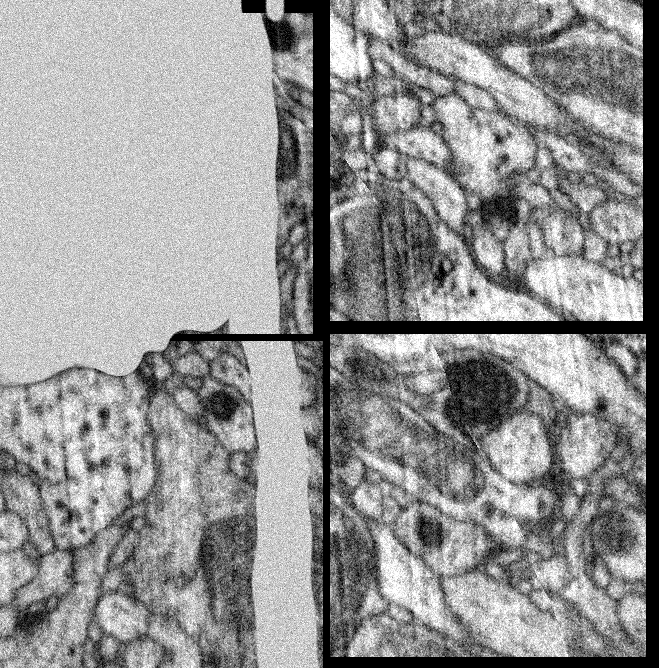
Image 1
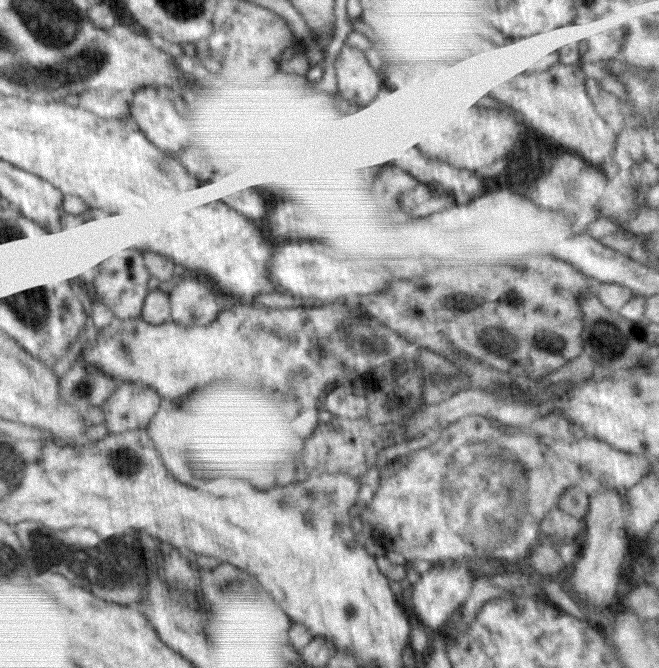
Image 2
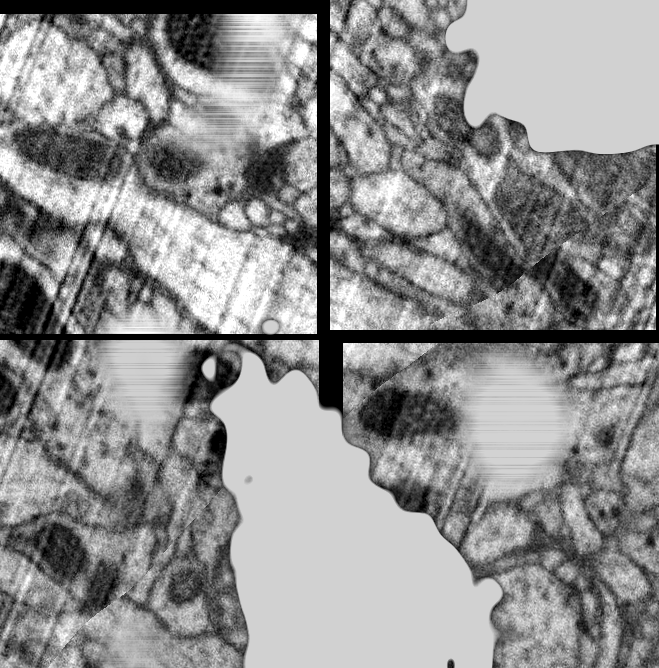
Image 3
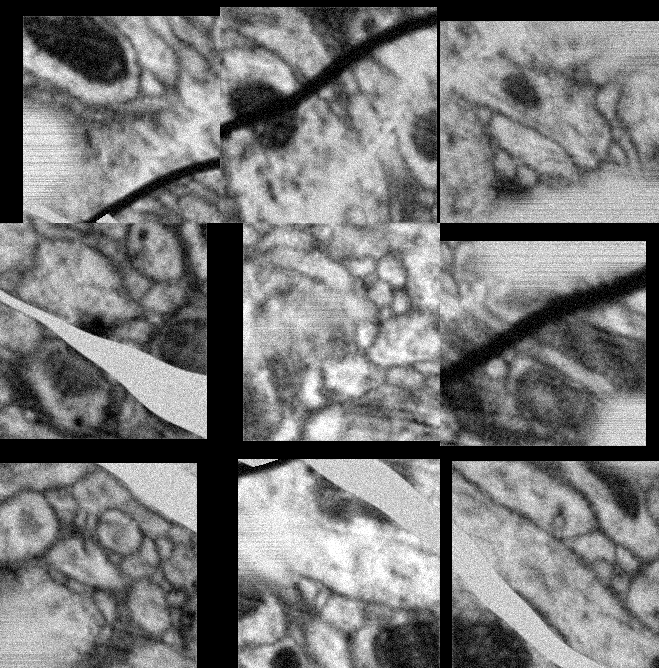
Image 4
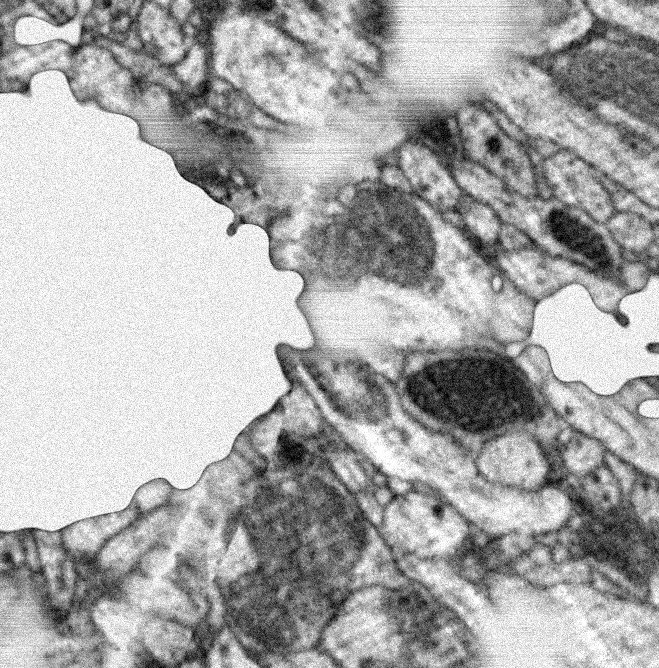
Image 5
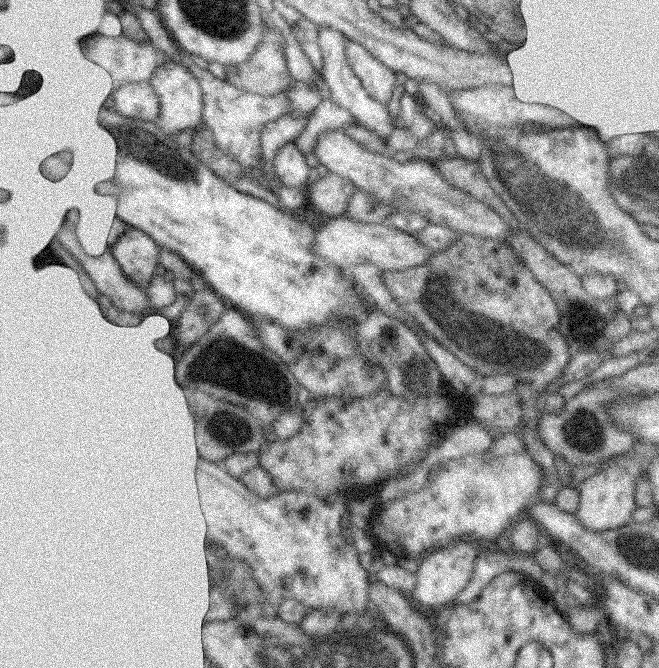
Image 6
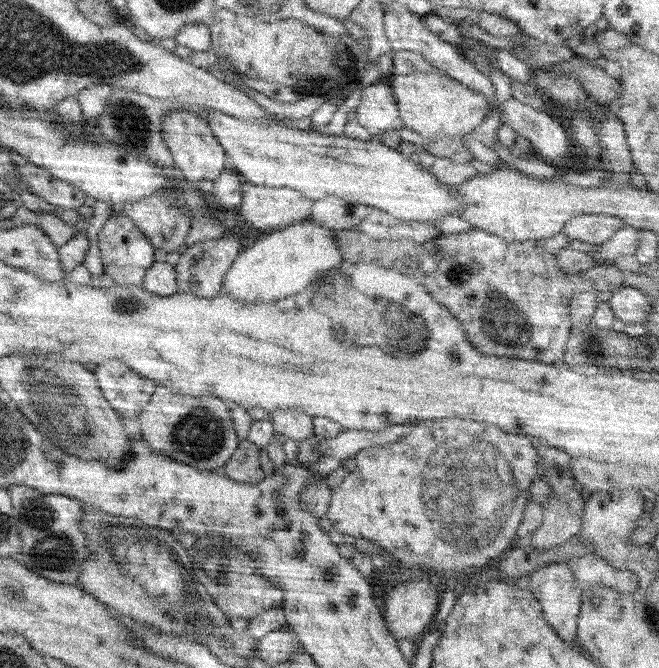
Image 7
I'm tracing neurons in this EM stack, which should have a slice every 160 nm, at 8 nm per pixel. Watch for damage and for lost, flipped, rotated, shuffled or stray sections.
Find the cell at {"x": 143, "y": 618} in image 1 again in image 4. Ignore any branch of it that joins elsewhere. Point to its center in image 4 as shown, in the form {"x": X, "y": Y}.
{"x": 546, "y": 157}

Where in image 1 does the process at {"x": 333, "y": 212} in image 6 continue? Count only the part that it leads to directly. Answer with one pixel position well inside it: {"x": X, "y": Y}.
{"x": 400, "y": 112}

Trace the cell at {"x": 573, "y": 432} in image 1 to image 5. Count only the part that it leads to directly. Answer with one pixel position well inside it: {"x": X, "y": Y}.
{"x": 584, "y": 454}

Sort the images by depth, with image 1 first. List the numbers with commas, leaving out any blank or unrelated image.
1, 5, 4, 3, 6, 2, 7

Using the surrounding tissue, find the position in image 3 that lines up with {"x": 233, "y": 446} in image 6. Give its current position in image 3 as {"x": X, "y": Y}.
{"x": 209, "y": 462}

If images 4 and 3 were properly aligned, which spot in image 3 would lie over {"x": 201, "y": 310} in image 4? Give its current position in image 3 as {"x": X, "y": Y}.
{"x": 181, "y": 117}

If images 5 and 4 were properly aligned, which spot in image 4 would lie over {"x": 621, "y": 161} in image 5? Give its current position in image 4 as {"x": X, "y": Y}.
{"x": 607, "y": 382}

